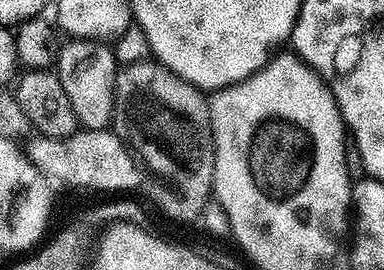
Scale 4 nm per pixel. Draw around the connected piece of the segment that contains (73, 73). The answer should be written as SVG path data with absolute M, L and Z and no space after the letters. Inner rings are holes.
M68 39L59 50L57 75L61 86L65 86L69 106L73 106L73 114L84 129L101 131L112 127L115 118L117 65L110 43L102 40Z

